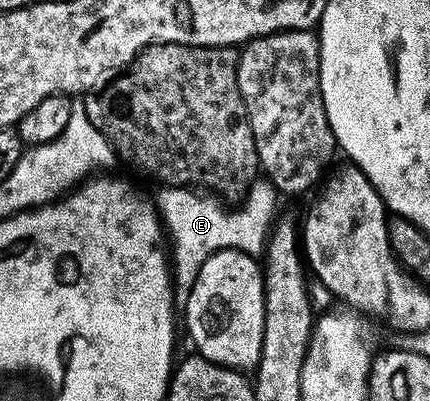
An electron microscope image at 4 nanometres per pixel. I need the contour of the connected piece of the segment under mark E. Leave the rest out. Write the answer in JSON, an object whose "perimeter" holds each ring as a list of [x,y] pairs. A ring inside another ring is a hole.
{"perimeter":[[[258,186],[240,200],[239,205],[234,206],[237,207],[234,211],[228,211],[225,208],[228,206],[218,201],[212,194],[202,193],[197,189],[174,187],[161,189],[161,192],[155,195],[157,213],[161,216],[168,242],[171,244],[171,274],[178,292],[188,292],[203,261],[207,261],[207,257],[211,257],[216,251],[234,247],[237,251],[254,257],[264,252],[269,232],[275,222],[275,214],[273,215],[275,191],[272,186],[264,186],[261,188]]]}

